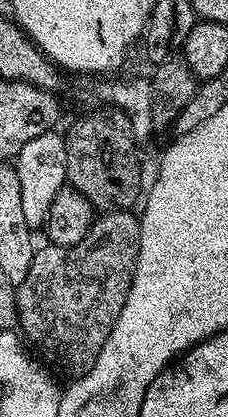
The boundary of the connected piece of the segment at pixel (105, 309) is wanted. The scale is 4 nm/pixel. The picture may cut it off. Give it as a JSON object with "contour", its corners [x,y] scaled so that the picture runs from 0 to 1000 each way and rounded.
{"contour":[[[487,504],[417,530],[351,585],[189,590],[189,600],[184,592],[154,597],[123,662],[70,686],[79,782],[132,820],[140,815],[175,837],[206,839],[281,885],[311,887],[311,899],[355,902],[421,873],[421,854],[439,854],[439,835],[456,835],[456,815],[474,815],[474,796],[491,796],[509,758],[526,758],[526,739],[544,739],[561,719],[614,604],[614,523],[570,504]]]}

